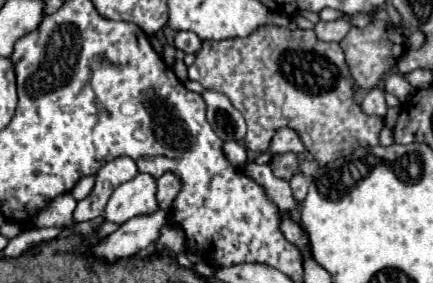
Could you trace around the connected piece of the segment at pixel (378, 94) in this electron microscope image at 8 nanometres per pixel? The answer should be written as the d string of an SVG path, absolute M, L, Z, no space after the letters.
M374 87L362 101L362 109L368 115L386 115L388 113L388 105L386 105L386 97L384 97L384 89Z

